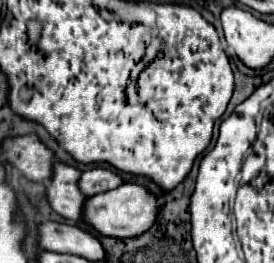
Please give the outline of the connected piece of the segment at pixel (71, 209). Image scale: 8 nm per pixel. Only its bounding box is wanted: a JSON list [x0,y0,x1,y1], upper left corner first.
[46,163,88,221]

